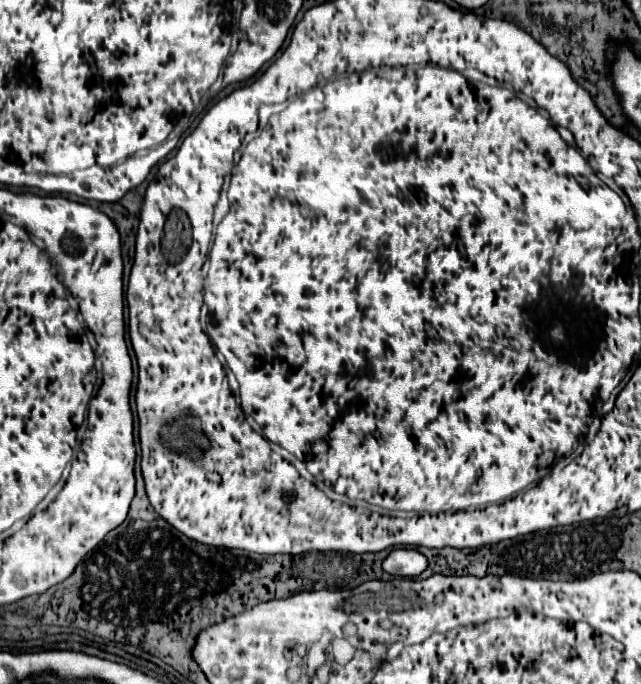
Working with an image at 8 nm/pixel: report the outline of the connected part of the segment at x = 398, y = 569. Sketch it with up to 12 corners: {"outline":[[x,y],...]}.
{"outline":[[394,549],[382,565],[394,577],[416,577],[428,561],[416,549]]}

